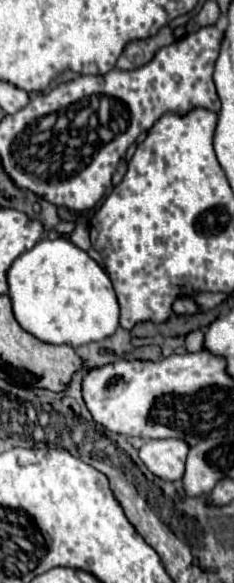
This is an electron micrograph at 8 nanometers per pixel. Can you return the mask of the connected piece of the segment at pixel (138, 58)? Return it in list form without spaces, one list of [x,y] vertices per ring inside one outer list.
[[[164,27],[156,37],[152,39],[142,39],[142,41],[132,41],[126,45],[124,53],[118,59],[118,69],[138,69],[140,65],[146,65],[152,61],[156,51],[164,45],[170,45],[174,41],[172,29]]]

